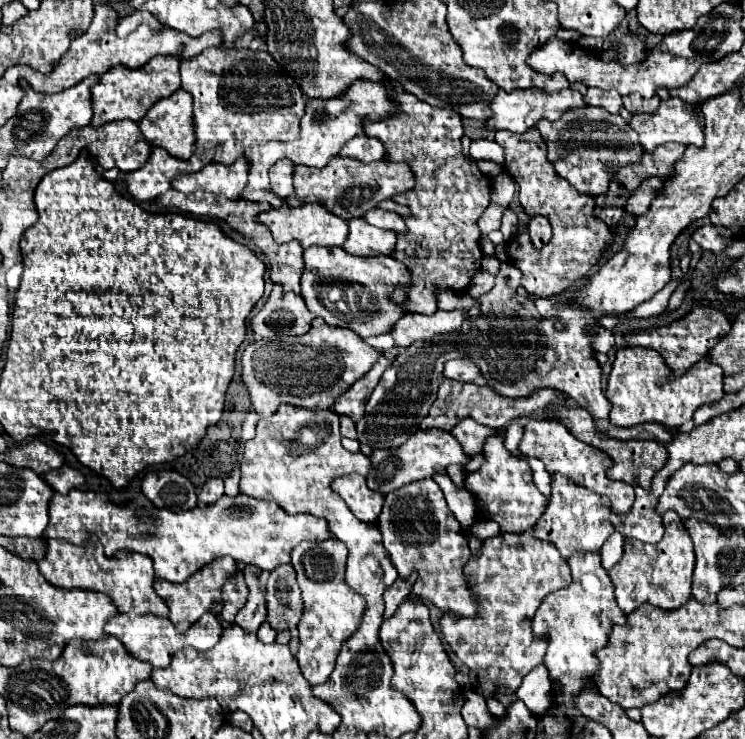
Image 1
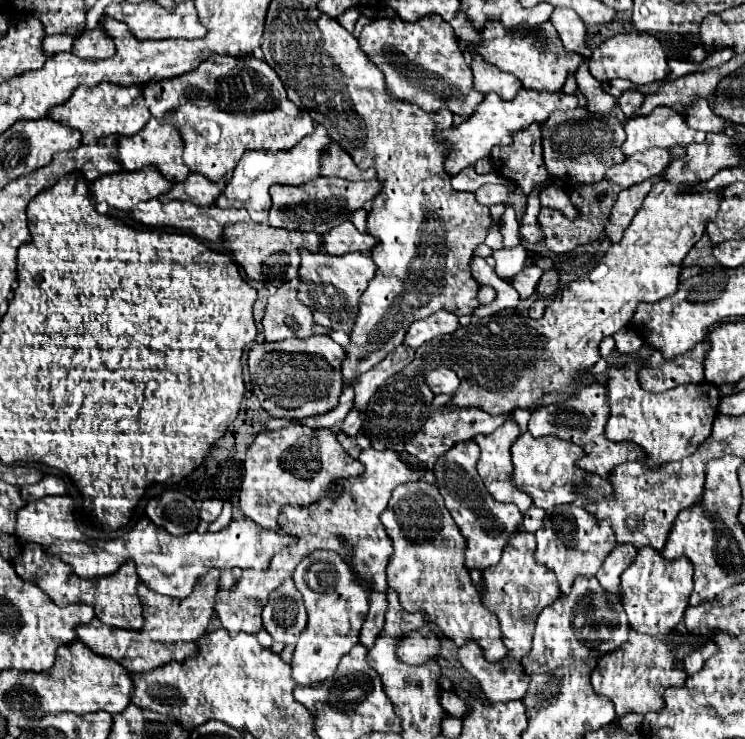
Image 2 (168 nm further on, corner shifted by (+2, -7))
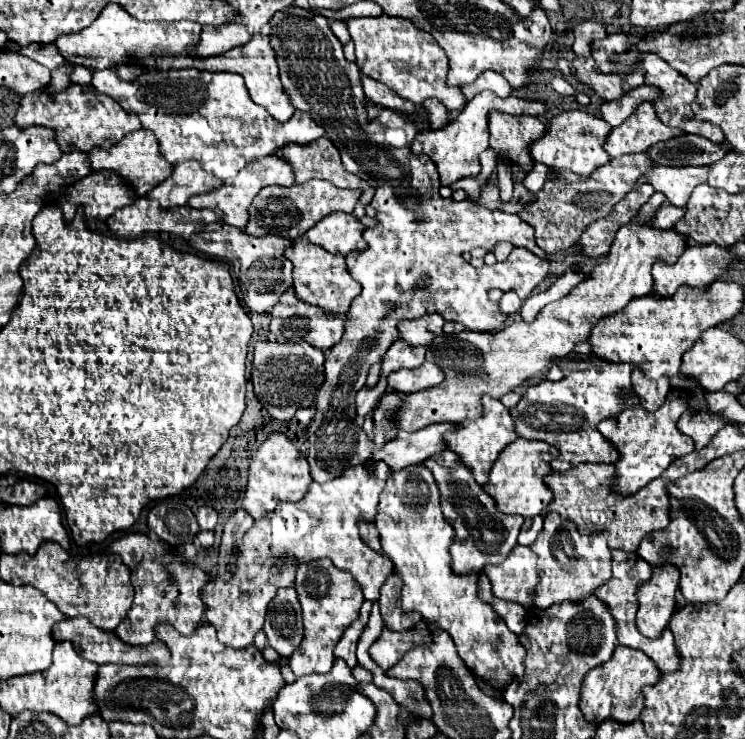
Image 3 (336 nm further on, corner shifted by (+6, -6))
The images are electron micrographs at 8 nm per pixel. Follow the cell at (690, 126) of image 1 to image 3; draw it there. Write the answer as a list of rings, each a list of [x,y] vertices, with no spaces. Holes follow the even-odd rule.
[[[644,102],[624,124],[612,128],[604,150],[608,150],[612,158],[618,158],[632,152],[646,152],[650,146],[680,134],[680,130],[666,126],[658,118],[652,102]]]

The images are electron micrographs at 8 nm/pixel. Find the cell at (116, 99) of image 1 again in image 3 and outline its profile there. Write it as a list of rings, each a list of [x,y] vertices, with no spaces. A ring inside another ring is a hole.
[[[70,84],[70,88],[66,88],[60,96],[54,98],[46,98],[46,94],[40,92],[24,96],[14,116],[14,124],[20,128],[28,126],[52,128],[56,132],[56,142],[62,148],[62,152],[72,152],[72,150],[90,152],[96,146],[110,148],[112,144],[120,142],[122,136],[142,128],[138,116],[126,112],[114,98],[96,92],[92,86],[80,86],[80,84]]]

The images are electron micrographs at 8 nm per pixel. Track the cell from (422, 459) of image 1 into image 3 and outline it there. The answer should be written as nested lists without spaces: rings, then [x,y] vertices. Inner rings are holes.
[[[382,460],[370,466],[346,468],[336,480],[326,484],[314,482],[304,500],[278,504],[272,514],[256,522],[244,534],[242,542],[238,542],[238,564],[234,574],[228,580],[210,580],[202,590],[202,600],[206,604],[204,614],[216,628],[218,640],[232,648],[252,644],[254,634],[264,624],[268,602],[276,596],[278,588],[292,586],[294,568],[300,562],[330,558],[338,568],[352,572],[366,600],[378,600],[378,590],[392,574],[392,560],[364,544],[358,524],[362,520],[368,524],[374,522],[378,508],[376,498],[390,476],[392,468]]]

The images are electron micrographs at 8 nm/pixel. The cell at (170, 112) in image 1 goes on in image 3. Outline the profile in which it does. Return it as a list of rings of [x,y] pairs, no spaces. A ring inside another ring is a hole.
[[[136,130],[128,136],[124,136],[116,146],[104,150],[104,148],[92,148],[90,152],[90,164],[92,170],[114,170],[118,172],[124,180],[128,180],[138,196],[146,196],[154,186],[158,186],[160,182],[164,182],[170,174],[172,174],[172,164],[168,164],[164,160],[164,156],[160,154],[160,146],[156,136],[150,130]]]

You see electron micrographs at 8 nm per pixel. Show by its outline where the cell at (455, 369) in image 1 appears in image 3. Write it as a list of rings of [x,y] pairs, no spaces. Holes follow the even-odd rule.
[[[424,362],[418,368],[402,368],[398,372],[392,372],[392,376],[388,376],[388,386],[404,394],[420,392],[426,388],[438,386],[442,382],[444,382],[444,372],[430,362]]]

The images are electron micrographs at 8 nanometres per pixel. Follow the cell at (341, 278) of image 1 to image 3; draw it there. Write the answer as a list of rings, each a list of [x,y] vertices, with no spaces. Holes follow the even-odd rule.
[[[294,240],[294,244],[286,250],[286,256],[294,264],[294,290],[296,298],[320,306],[330,314],[344,316],[350,308],[350,302],[360,294],[360,284],[350,276],[346,258],[342,254],[332,254],[326,252],[324,248],[316,248],[316,244],[304,242],[304,240]]]

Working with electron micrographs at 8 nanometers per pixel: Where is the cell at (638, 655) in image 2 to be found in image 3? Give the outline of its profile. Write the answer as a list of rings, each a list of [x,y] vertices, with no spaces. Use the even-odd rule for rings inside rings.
[[[616,646],[612,658],[604,662],[602,666],[594,668],[584,676],[582,680],[582,700],[580,708],[584,708],[584,714],[592,720],[620,720],[620,722],[632,722],[640,716],[644,708],[644,696],[642,688],[648,684],[656,684],[662,678],[662,672],[654,664],[652,658],[648,658],[642,650],[626,648],[626,646]]]

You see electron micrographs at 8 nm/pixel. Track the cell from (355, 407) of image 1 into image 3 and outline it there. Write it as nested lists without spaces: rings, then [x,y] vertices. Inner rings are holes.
[[[396,340],[384,360],[382,360],[382,368],[380,368],[380,378],[388,378],[392,372],[400,370],[400,368],[416,368],[424,362],[424,352],[426,348],[412,348],[408,344],[404,344],[404,340]]]

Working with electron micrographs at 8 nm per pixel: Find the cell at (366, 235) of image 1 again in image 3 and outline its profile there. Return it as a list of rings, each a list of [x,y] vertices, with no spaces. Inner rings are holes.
[[[332,212],[324,220],[320,220],[316,228],[310,228],[306,236],[312,244],[322,246],[332,254],[334,252],[348,254],[352,250],[366,248],[366,242],[362,240],[362,232],[364,232],[364,226],[356,222],[352,214]]]

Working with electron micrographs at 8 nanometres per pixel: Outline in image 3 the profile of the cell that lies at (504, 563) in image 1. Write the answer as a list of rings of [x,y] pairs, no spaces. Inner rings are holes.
[[[522,544],[510,552],[510,556],[498,566],[486,566],[484,574],[492,582],[496,598],[518,602],[524,608],[534,606],[534,588],[538,584],[536,554]]]

